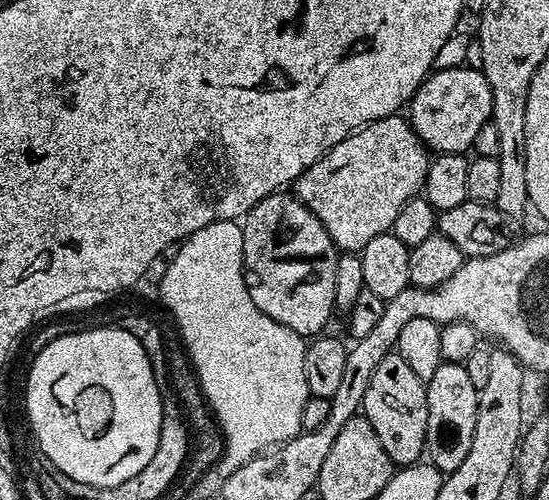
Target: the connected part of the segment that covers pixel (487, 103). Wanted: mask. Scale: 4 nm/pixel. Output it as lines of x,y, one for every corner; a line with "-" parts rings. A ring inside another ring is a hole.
469,67
437,68
432,74
426,76
425,81
417,87
417,93
407,105
407,119
412,124
415,134
425,143
425,147
434,153
468,153
475,142
475,134
479,134
479,126
490,123
493,114
491,86
480,67

